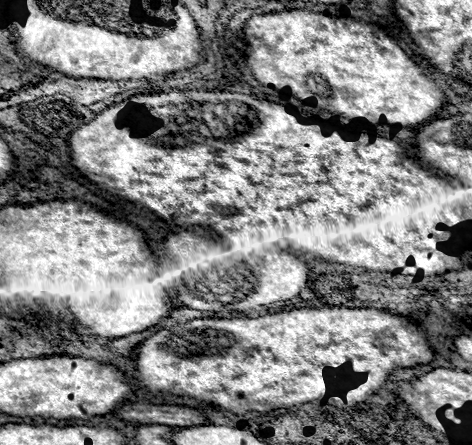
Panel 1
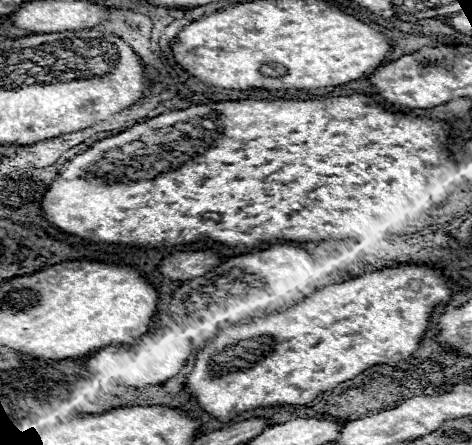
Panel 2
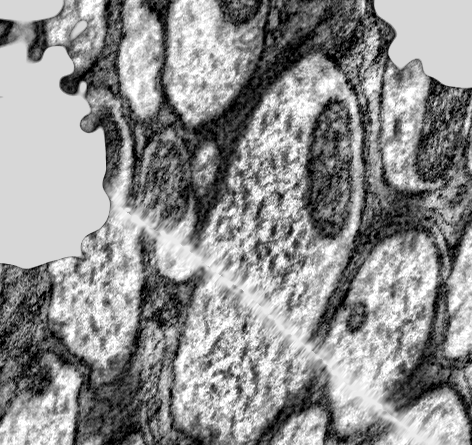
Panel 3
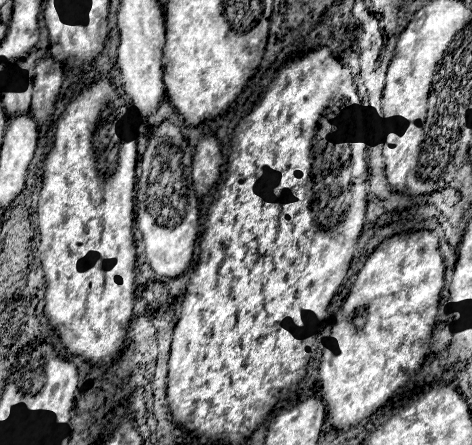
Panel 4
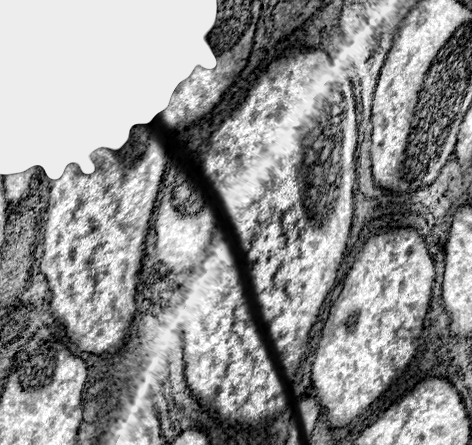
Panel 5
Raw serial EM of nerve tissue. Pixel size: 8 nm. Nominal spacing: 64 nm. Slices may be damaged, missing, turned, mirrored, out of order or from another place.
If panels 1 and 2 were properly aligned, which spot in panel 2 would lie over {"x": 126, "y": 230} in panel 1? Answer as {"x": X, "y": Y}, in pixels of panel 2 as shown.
{"x": 125, "y": 265}

